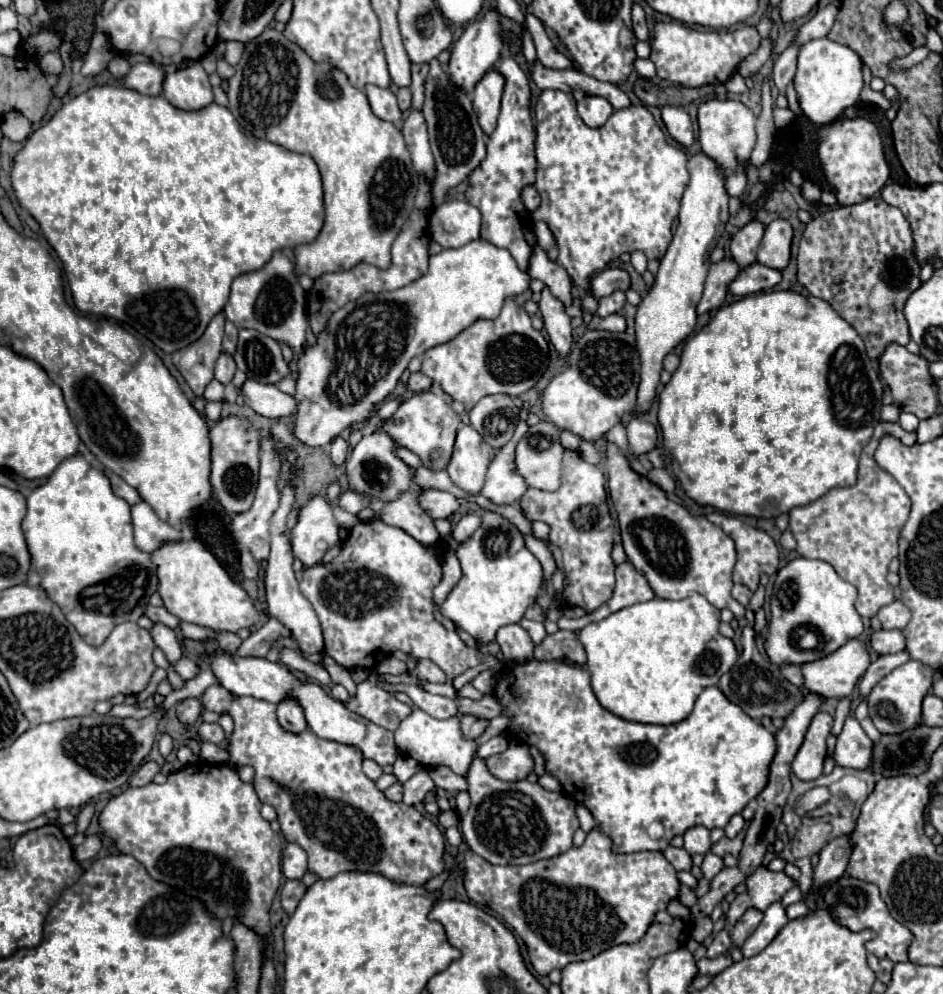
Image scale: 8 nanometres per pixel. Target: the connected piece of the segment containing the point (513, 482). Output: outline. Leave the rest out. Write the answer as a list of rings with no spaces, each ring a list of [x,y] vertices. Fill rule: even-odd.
[[[521,420],[510,442],[496,452],[488,468],[482,494],[490,498],[494,504],[514,504],[528,490],[528,486],[524,484],[524,478],[516,472],[516,464],[514,464],[514,448],[528,428],[527,423]]]

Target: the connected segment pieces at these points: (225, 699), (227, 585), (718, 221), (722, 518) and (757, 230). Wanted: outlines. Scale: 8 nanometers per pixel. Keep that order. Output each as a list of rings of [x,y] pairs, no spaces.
[[[210,686],[204,696],[202,696],[202,704],[206,710],[214,710],[214,712],[230,712],[230,716],[234,718],[234,732],[232,732],[229,747],[227,749],[230,754],[230,766],[234,768],[242,768],[242,766],[252,766],[256,770],[256,776],[254,776],[254,790],[260,798],[260,802],[264,804],[270,804],[274,806],[276,814],[278,814],[278,822],[280,822],[280,830],[284,834],[284,838],[288,842],[296,842],[300,844],[306,854],[308,854],[308,870],[316,872],[320,878],[332,878],[340,872],[348,872],[348,870],[360,870],[360,872],[380,872],[384,874],[386,878],[394,880],[394,882],[402,882],[402,884],[414,884],[414,886],[422,886],[426,884],[430,878],[438,876],[442,870],[444,870],[444,852],[446,852],[446,846],[444,846],[444,834],[440,832],[440,828],[426,816],[422,816],[414,806],[406,806],[404,802],[390,802],[382,790],[378,790],[376,782],[374,780],[368,780],[368,776],[364,776],[362,772],[362,752],[360,748],[356,746],[346,746],[346,744],[340,744],[340,742],[334,742],[334,740],[325,740],[316,736],[311,730],[306,729],[300,734],[292,734],[288,730],[284,730],[278,720],[276,720],[276,706],[272,702],[266,702],[266,700],[256,700],[252,696],[246,696],[246,698],[238,698],[234,700],[232,694],[228,690],[224,690],[222,686]]]
[[[200,539],[180,540],[176,544],[168,542],[152,552],[152,562],[158,564],[158,592],[164,606],[182,622],[226,632],[238,632],[258,622],[260,614],[248,598],[248,592],[230,578]]]
[[[704,152],[690,156],[688,160],[690,184],[684,190],[678,230],[666,256],[660,260],[660,270],[656,274],[654,286],[638,304],[636,312],[636,346],[640,354],[640,386],[638,400],[634,406],[636,414],[648,414],[656,398],[656,386],[660,382],[662,360],[680,342],[684,342],[696,326],[696,306],[704,290],[704,280],[710,268],[710,252],[716,248],[718,238],[728,222],[728,192],[724,188],[726,174]]]
[[[712,512],[708,520],[720,526],[736,544],[738,558],[734,566],[734,582],[756,590],[760,572],[774,574],[778,570],[778,548],[764,530],[748,526],[740,518],[722,512]]]
[[[750,222],[740,232],[734,234],[730,250],[732,250],[732,258],[736,260],[736,264],[740,264],[740,268],[746,268],[756,262],[756,252],[762,234],[764,234],[764,226],[760,222]]]

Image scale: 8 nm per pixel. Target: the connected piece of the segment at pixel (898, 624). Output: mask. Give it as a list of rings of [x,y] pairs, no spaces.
[[[896,600],[896,602],[892,602],[892,604],[878,610],[878,618],[880,618],[884,630],[892,630],[892,628],[902,630],[902,628],[906,628],[910,616],[912,616],[910,610],[900,600]]]

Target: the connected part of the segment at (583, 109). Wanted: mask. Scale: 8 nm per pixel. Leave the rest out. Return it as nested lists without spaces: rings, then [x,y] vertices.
[[[586,96],[584,100],[578,102],[580,118],[592,128],[602,126],[610,118],[612,112],[614,112],[612,104],[606,98],[600,98],[600,96]]]

